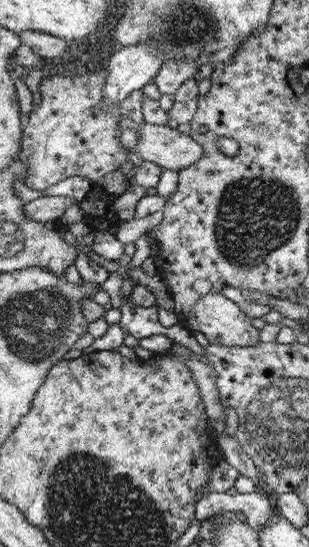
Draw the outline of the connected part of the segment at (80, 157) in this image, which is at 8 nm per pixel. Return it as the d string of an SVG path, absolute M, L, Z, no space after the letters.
M67 66L58 68L49 77L45 75L42 79L40 82L41 104L39 108L30 112L28 122L24 127L26 132L22 156L26 158L28 164L24 180L26 186L41 192L53 184L59 184L65 178L81 176L93 182L97 187L99 182L102 182L109 174L119 175L120 166L129 159L127 158L128 152L121 143L122 130L119 129L118 122L122 114L119 111L119 104L104 105L102 102L107 75L107 70L102 68L79 75Z

